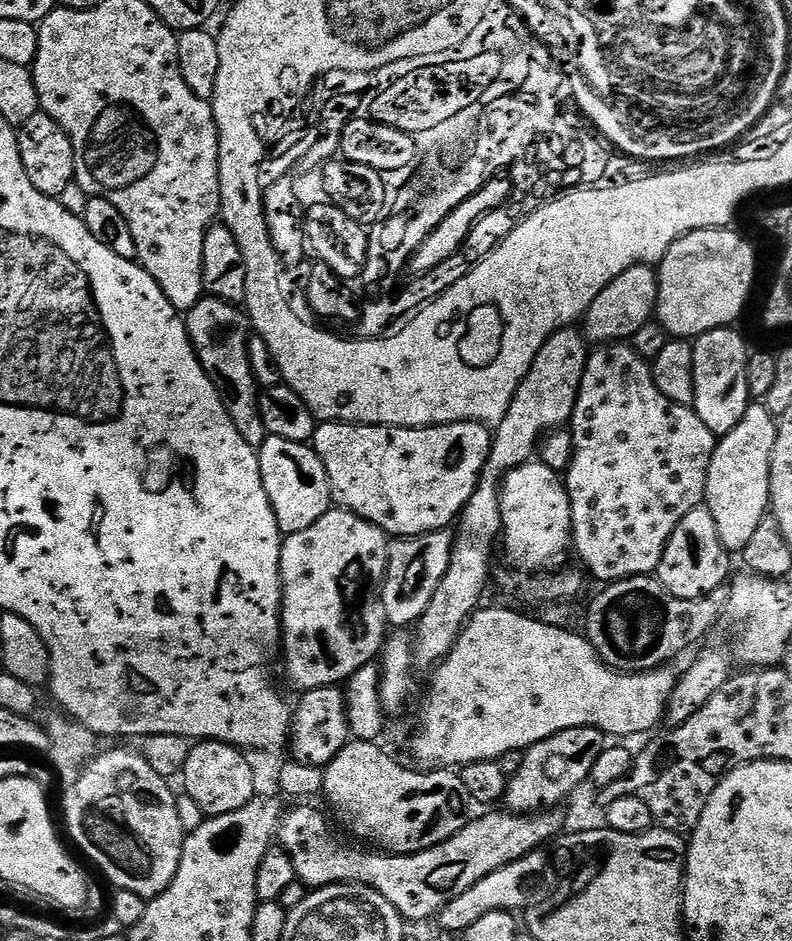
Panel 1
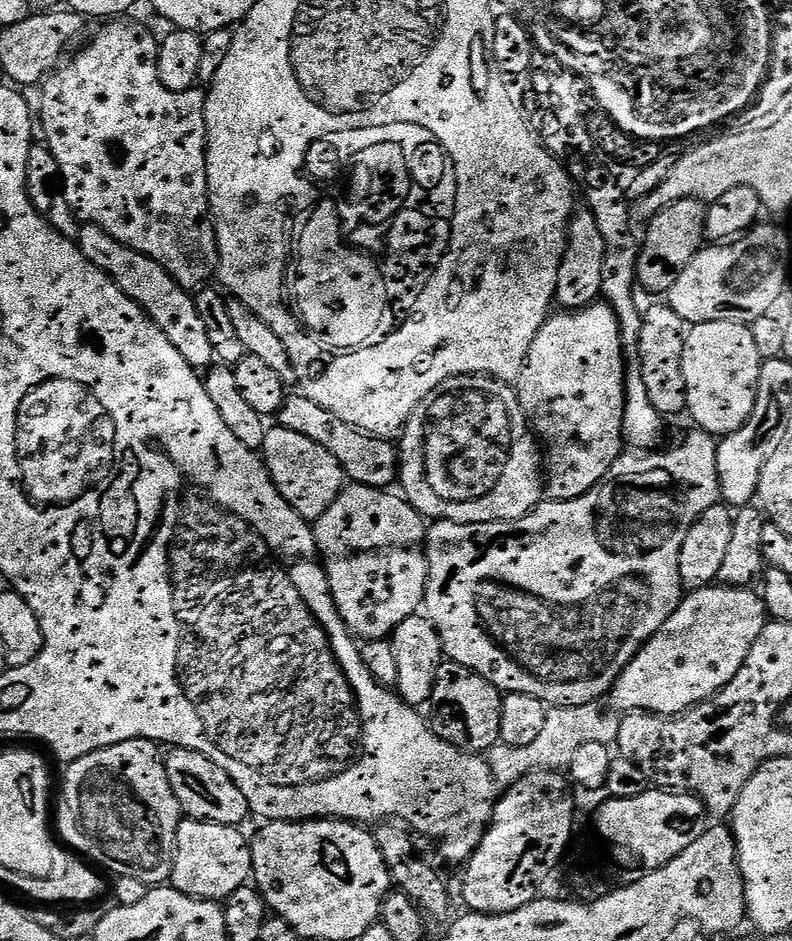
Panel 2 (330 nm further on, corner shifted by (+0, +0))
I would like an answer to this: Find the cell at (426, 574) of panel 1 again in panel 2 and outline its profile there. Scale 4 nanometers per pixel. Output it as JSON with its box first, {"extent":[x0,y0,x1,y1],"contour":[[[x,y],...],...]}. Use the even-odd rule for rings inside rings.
{"extent":[423,430,721,708],"contour":[[[692,430],[692,433],[677,448],[669,452],[652,450],[641,454],[636,450],[625,451],[614,462],[608,475],[595,484],[577,500],[554,500],[541,502],[531,513],[521,520],[499,520],[489,524],[459,524],[449,520],[437,520],[426,528],[426,555],[428,558],[428,581],[424,591],[423,611],[438,630],[440,640],[444,644],[445,657],[486,678],[486,682],[494,685],[501,694],[530,694],[543,704],[553,708],[562,706],[586,706],[604,699],[611,693],[616,680],[626,670],[628,664],[638,650],[678,610],[680,601],[686,595],[682,582],[682,542],[686,542],[686,534],[690,534],[690,526],[706,514],[714,505],[721,503],[720,478],[718,476],[717,441],[706,432]]]}

